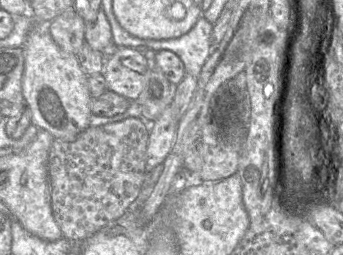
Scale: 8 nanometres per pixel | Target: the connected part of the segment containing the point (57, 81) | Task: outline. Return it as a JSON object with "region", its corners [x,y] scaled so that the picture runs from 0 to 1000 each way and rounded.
{"region":[[[102,94],[87,118],[67,180],[73,216],[64,365],[73,408],[90,431],[90,482],[140,514],[157,541],[213,553],[222,533],[259,498],[262,361],[254,298],[239,278],[222,216],[181,196],[152,153],[134,94]]]}

